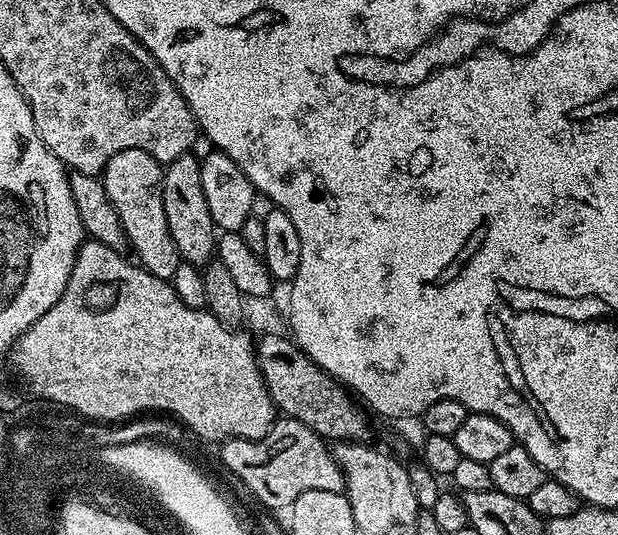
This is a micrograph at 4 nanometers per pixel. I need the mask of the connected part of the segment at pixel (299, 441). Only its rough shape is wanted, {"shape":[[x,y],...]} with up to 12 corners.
{"shape":[[281,417],[219,456],[268,510],[344,490],[328,440]]}

